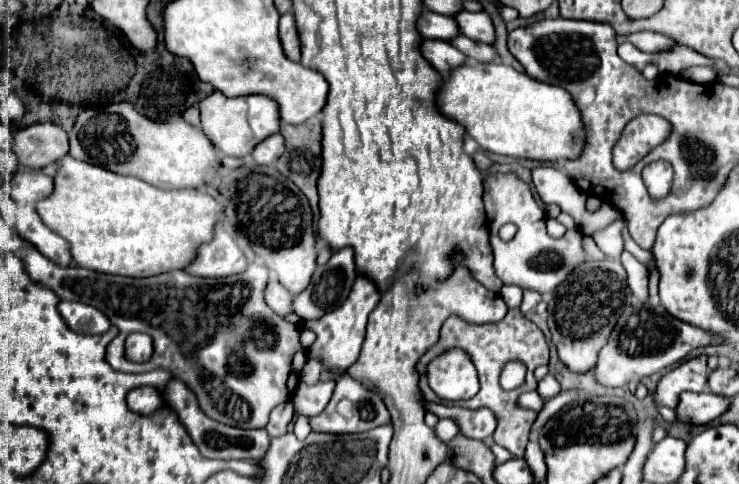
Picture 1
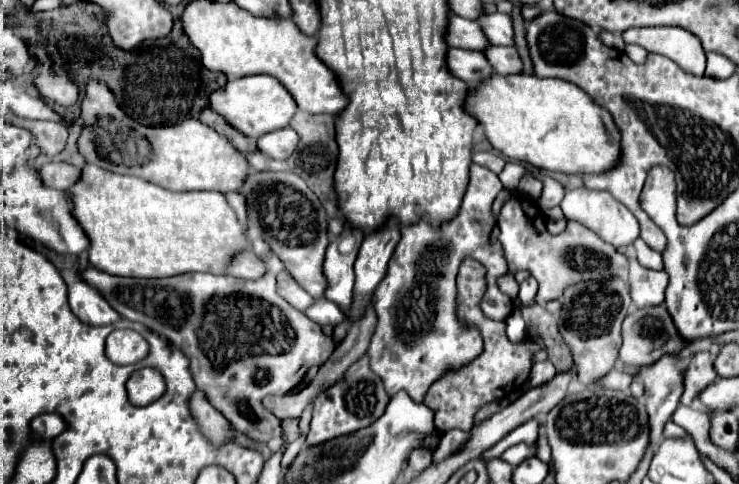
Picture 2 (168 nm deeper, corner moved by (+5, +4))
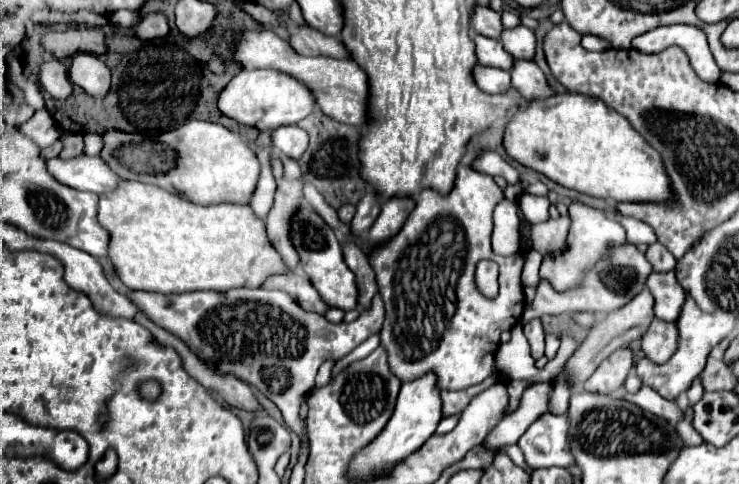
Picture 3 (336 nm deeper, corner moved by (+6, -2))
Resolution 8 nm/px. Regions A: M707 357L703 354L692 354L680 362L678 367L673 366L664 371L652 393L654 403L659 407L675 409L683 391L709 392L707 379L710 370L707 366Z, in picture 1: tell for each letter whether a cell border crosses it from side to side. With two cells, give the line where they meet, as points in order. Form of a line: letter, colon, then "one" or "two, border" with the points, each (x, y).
A: one

